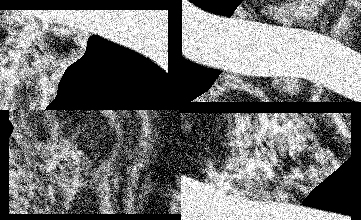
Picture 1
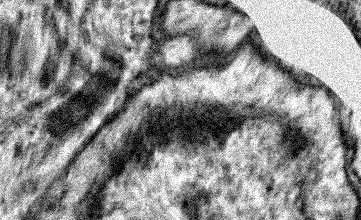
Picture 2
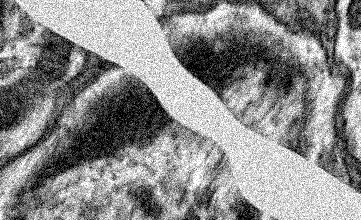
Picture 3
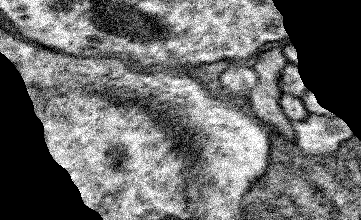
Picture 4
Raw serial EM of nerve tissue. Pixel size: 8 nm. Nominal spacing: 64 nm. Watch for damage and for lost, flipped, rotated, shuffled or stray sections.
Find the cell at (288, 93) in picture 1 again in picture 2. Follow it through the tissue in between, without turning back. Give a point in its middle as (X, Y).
(176, 53)

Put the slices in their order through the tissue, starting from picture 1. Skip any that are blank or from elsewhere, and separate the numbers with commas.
1, 3, 2, 4

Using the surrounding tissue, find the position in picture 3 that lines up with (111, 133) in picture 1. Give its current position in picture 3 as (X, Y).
(61, 70)

